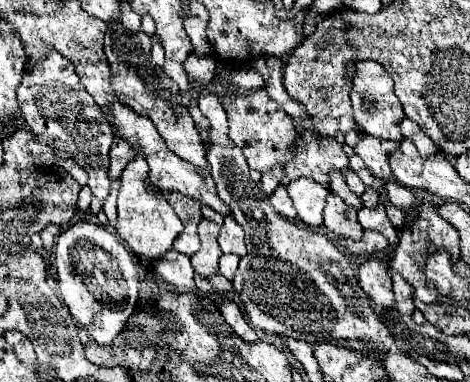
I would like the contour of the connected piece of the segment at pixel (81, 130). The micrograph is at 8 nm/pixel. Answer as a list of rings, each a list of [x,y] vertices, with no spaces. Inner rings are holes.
[[[54,49],[48,51],[40,61],[28,61],[18,85],[18,103],[30,131],[40,139],[62,139],[70,147],[72,159],[86,169],[88,187],[92,193],[98,199],[106,199],[110,193],[110,179],[106,175],[110,165],[108,149],[112,145],[114,133],[110,131],[106,119],[102,119],[102,111],[90,93],[84,91],[74,63],[64,59],[64,55]]]

